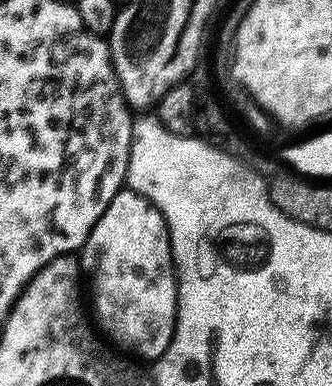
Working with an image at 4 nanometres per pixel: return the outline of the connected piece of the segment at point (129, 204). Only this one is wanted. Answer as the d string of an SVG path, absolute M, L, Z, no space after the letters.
M129 188L119 190L82 247L80 266L85 273L86 270L90 273L94 310L103 328L124 349L149 360L160 357L172 340L174 317L178 315L178 280L174 269L174 254L170 251L170 233L160 211L143 194L137 194Z

